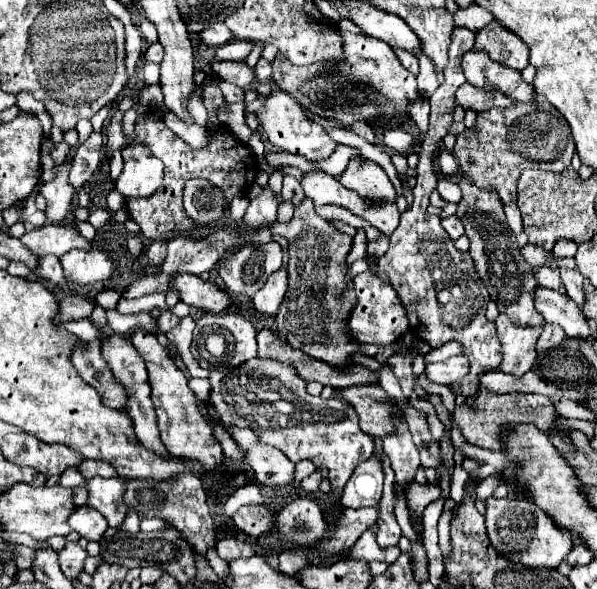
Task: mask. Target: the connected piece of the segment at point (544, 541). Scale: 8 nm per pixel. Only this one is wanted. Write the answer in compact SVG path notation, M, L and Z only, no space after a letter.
M489 497L485 501L487 513L487 535L493 549L509 559L511 563L519 563L525 567L549 567L555 569L573 549L573 535L555 527L555 523L531 501L519 499L495 499Z

